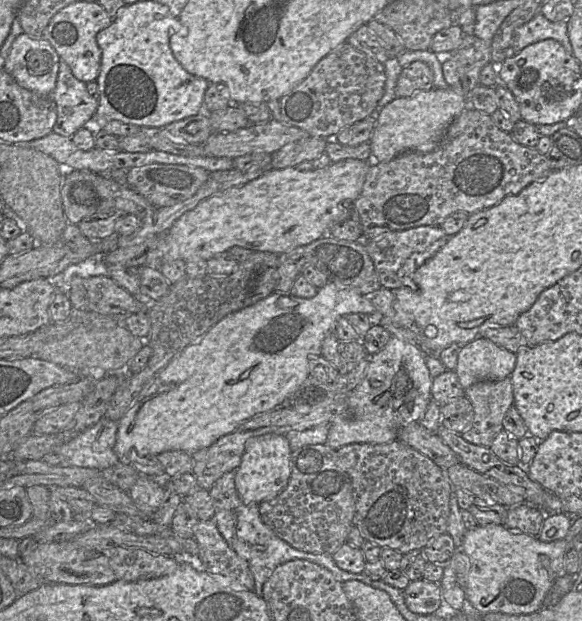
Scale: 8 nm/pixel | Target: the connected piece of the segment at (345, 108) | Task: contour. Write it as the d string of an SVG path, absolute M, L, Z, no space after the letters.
M345 42L279 99L281 122L300 128L313 138L336 136L345 127L372 115L384 94L385 82L384 65Z

